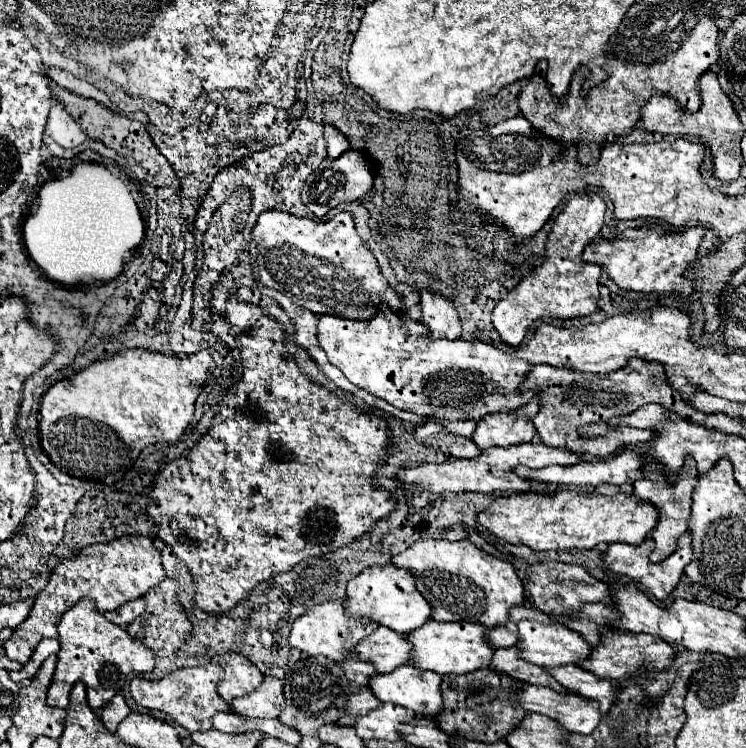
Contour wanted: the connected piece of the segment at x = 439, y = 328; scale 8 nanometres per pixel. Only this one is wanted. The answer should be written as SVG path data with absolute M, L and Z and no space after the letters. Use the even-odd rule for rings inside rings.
M431 290L421 292L423 306L423 324L431 330L431 338L461 338L461 322L453 302L445 296L439 296Z

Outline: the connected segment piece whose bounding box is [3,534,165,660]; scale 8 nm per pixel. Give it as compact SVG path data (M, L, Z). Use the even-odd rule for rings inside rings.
M125 534L125 536L117 538L117 540L107 542L107 544L91 544L91 546L87 546L87 548L83 548L75 558L61 562L61 564L53 570L49 584L35 596L35 604L33 604L33 610L31 610L29 618L27 618L19 628L15 628L15 630L13 630L13 636L3 644L5 654L7 654L11 660L15 660L15 656L13 656L15 650L19 650L19 648L23 646L23 654L29 654L29 658L31 658L31 654L33 654L33 650L35 650L35 646L37 646L37 644L33 644L33 638L39 638L39 640L41 640L41 638L43 638L43 636L39 636L41 630L49 630L49 636L45 636L45 638L57 638L57 624L59 624L63 612L65 612L67 608L71 608L71 606L73 606L77 600L81 600L81 598L91 598L91 600L97 604L97 610L99 610L99 612L111 612L111 610L115 610L117 606L121 606L123 602L127 602L127 600L141 598L149 588L157 586L161 580L165 580L165 570L163 570L163 566L161 566L161 552L153 546L151 538Z

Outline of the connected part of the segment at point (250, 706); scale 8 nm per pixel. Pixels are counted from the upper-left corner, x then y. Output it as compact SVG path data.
M265 676L257 690L241 698L233 698L231 708L235 714L249 718L277 718L283 702L283 682L279 678Z

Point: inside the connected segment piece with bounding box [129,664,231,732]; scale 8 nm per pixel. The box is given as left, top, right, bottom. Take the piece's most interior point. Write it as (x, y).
(188, 695)

